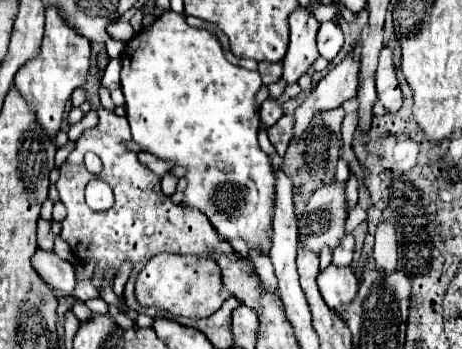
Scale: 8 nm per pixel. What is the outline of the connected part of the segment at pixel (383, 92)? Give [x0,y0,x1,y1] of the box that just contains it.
[376,48,402,114]

